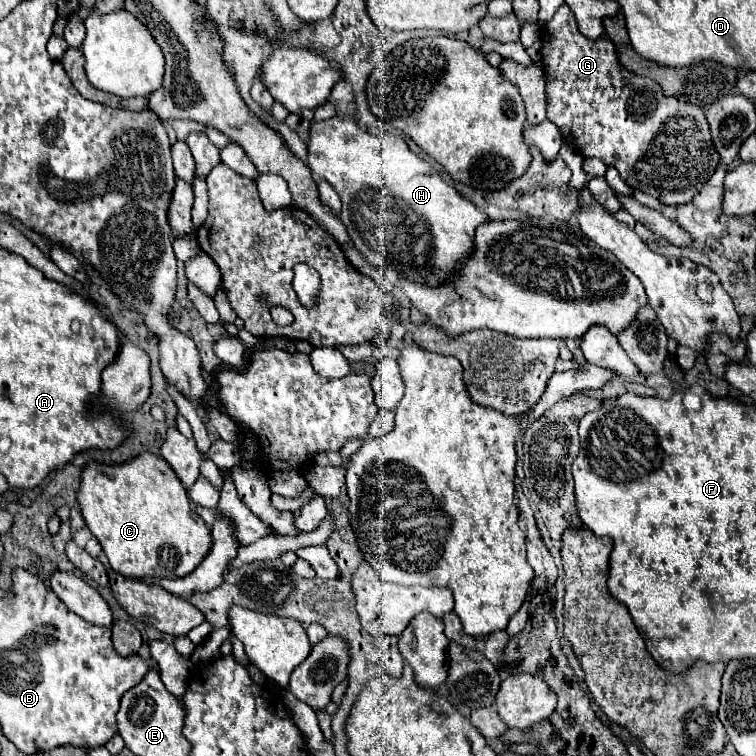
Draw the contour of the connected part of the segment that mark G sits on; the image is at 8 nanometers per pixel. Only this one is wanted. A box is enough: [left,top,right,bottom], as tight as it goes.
[540,4,720,204]

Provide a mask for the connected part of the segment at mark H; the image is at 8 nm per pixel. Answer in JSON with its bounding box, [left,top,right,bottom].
[308,118,488,284]

